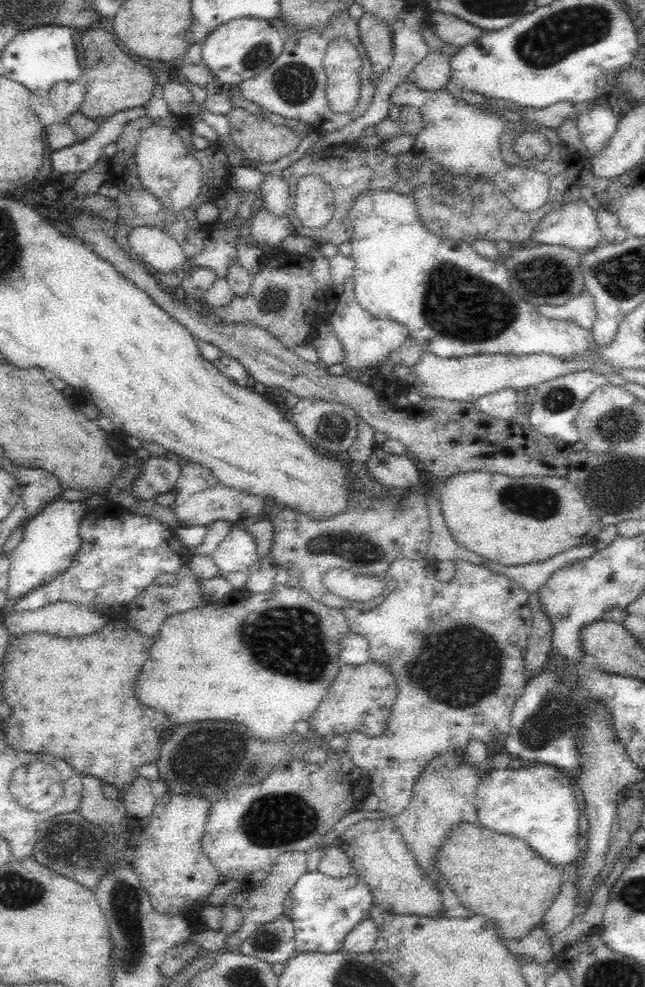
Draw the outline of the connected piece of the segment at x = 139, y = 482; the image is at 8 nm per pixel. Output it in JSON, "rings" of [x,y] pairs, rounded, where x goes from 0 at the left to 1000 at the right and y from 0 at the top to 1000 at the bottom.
{"rings":[[[236,462],[223,469],[220,480],[208,486],[205,496],[214,506],[234,507],[245,502],[257,503],[273,494],[279,486],[284,468],[271,463]]]}

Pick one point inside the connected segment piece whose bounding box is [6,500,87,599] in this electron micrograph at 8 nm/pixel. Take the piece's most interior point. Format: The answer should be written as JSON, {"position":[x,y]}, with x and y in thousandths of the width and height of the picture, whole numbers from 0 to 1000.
{"position":[79,547]}

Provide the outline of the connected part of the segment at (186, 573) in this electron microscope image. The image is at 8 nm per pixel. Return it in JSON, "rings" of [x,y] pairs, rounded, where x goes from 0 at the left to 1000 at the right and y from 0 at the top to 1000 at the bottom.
{"rings":[[[285,572],[282,576],[274,580],[273,591],[264,593],[239,592],[223,597],[220,601],[211,605],[211,610],[205,610],[205,614],[198,614],[198,620],[192,624],[205,636],[219,640],[228,645],[242,645],[248,640],[248,635],[256,626],[273,621],[291,620],[307,615],[322,612],[322,606],[313,603],[310,597],[310,587],[298,582],[291,572]]]}

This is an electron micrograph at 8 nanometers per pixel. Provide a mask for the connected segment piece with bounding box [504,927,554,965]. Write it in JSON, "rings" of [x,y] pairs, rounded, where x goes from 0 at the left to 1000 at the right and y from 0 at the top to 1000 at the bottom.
{"rings":[[[840,939],[829,940],[806,953],[781,951],[781,954],[797,969],[822,968],[840,978],[845,978],[859,970],[854,952],[851,952]]]}

